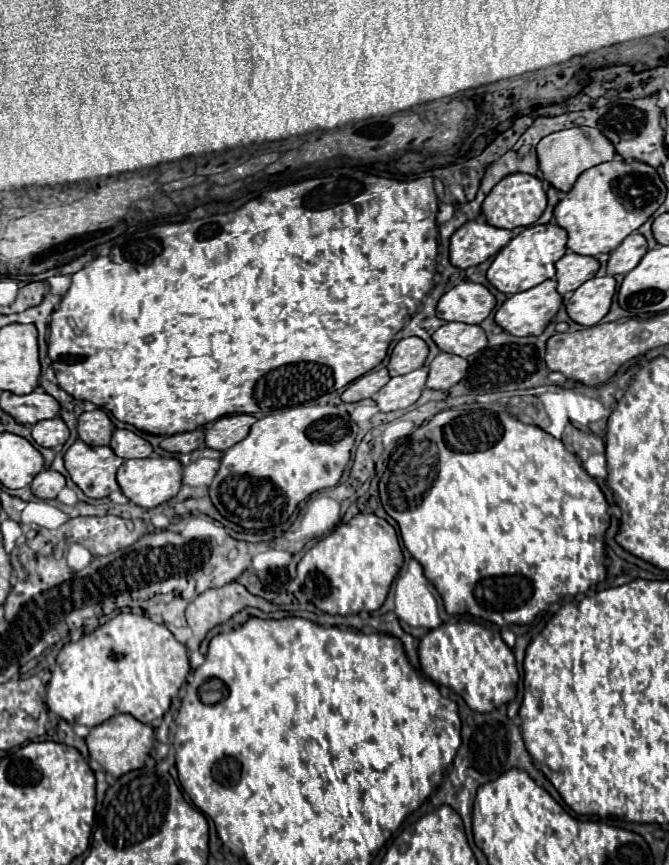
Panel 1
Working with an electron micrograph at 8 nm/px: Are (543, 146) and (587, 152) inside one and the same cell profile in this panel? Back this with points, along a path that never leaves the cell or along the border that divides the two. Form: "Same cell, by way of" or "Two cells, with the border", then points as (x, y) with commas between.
Same cell, by way of (560, 144), (584, 143)

